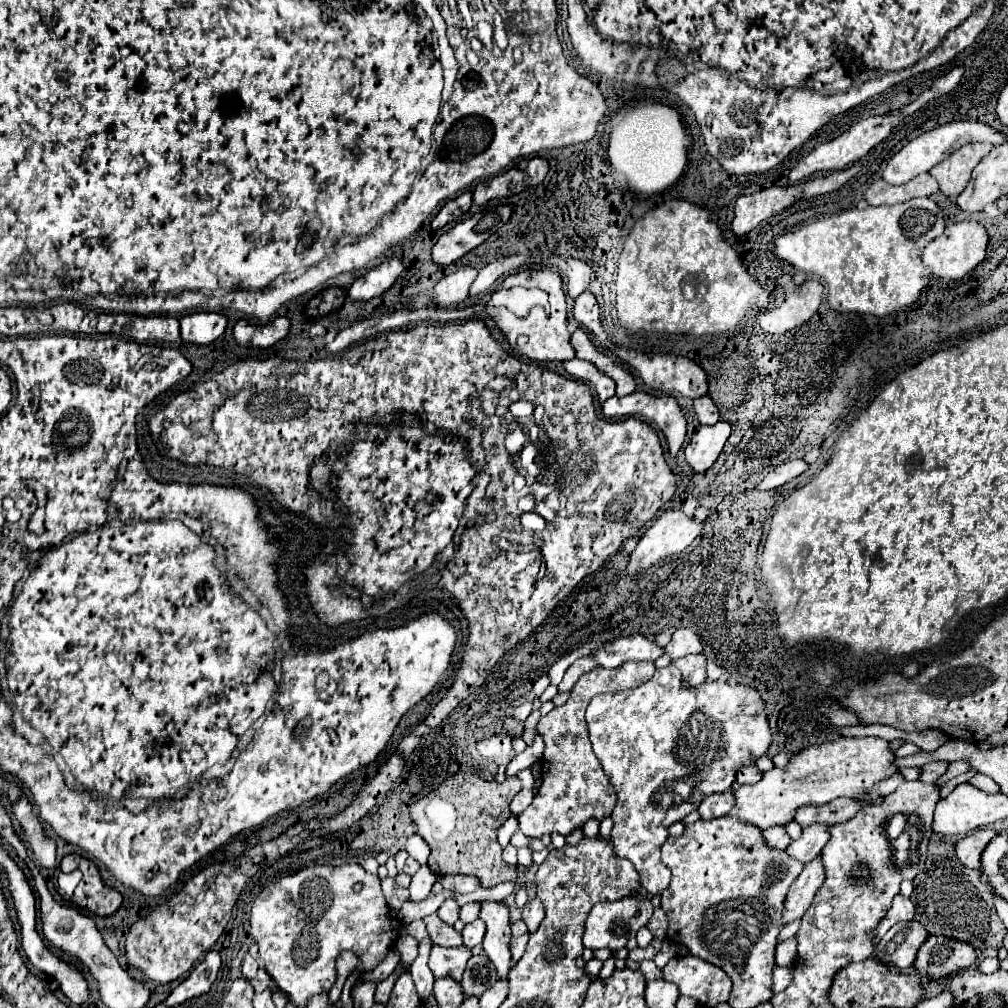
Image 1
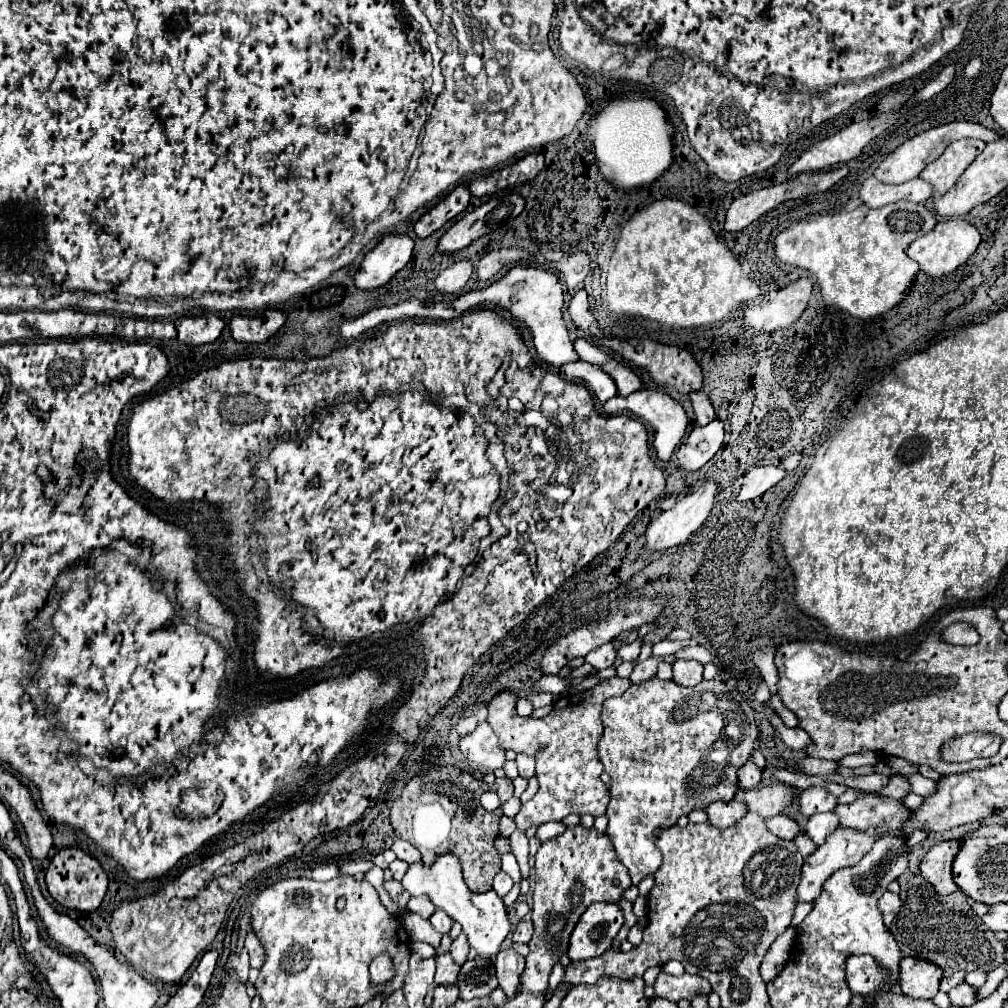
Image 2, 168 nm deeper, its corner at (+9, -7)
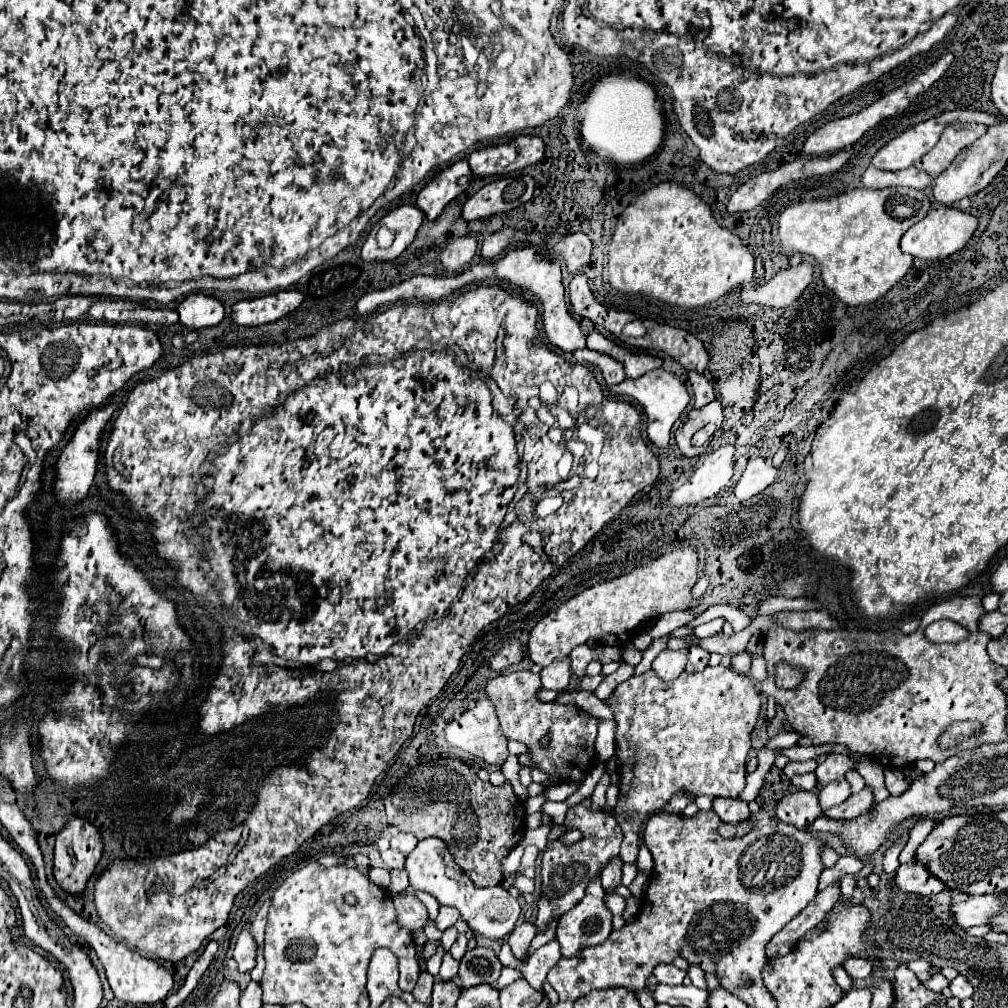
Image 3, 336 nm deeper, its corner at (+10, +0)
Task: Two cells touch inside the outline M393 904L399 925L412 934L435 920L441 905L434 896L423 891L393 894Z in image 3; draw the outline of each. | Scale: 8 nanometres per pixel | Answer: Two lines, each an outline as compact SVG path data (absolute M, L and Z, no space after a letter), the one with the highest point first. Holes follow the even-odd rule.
M414 892L393 894L393 904L399 925L403 926L409 933L414 934L427 925L429 921L428 911L424 904L416 898Z
M415 891L415 896L424 904L425 908L428 911L429 915L429 921L433 921L436 919L436 915L439 912L440 903L438 903L438 900L434 898L434 896L427 894L427 892L423 891Z

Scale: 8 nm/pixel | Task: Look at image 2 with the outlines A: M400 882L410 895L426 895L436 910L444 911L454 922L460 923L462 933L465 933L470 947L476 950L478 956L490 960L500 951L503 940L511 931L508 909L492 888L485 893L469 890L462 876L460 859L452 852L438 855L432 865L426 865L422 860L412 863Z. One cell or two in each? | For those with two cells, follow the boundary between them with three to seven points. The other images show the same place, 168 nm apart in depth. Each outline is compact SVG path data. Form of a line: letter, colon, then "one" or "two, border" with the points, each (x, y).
A: one

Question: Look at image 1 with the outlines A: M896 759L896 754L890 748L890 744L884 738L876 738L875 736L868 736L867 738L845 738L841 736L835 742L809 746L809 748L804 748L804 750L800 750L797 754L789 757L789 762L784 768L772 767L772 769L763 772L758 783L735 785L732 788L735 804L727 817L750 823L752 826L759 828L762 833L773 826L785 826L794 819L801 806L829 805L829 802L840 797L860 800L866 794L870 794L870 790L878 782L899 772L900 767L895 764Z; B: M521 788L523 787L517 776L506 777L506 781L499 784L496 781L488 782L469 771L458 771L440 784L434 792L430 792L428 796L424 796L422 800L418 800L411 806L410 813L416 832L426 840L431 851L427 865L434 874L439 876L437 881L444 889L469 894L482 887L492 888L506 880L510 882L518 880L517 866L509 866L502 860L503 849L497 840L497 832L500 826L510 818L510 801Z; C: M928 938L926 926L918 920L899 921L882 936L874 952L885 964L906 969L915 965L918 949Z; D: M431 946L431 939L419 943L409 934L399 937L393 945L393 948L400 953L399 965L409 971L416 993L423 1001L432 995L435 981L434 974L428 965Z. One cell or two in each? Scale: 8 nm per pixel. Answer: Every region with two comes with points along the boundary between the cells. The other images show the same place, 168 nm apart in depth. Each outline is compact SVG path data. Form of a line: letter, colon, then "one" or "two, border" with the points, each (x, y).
A: one
B: two, border (439, 877), (445, 874), (469, 874), (474, 876), (482, 886)
C: one
D: two, border (419, 943), (417, 946), (417, 956), (411, 962), (408, 970)

